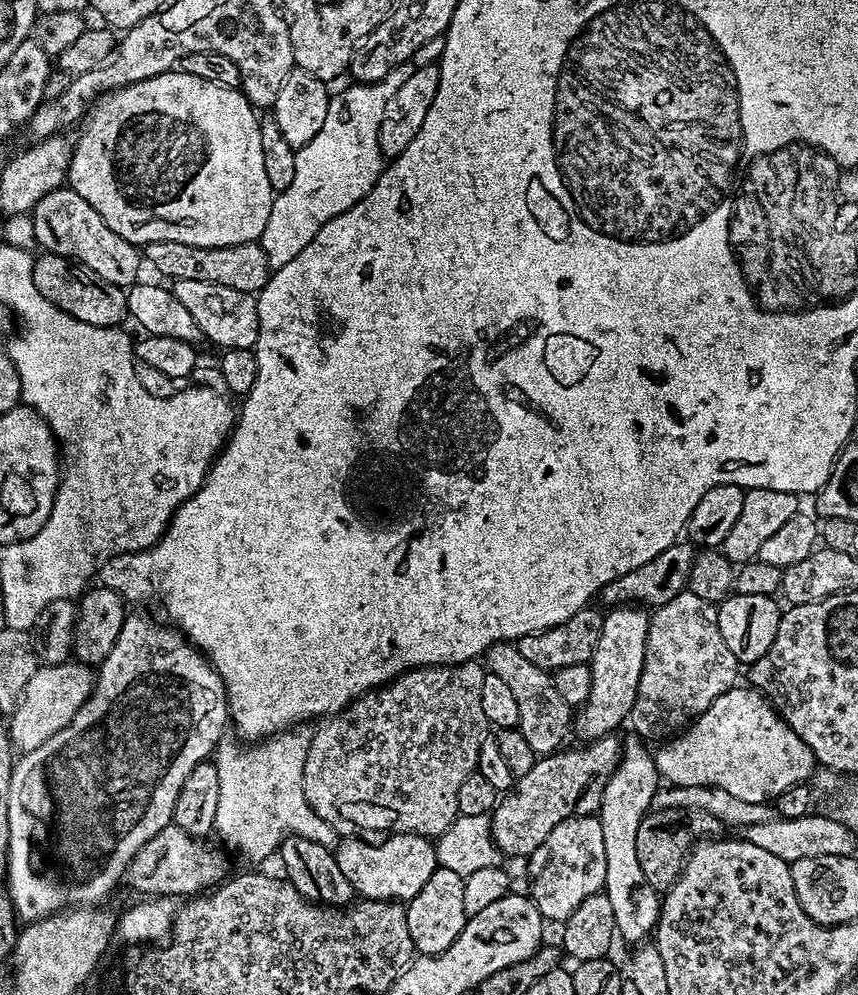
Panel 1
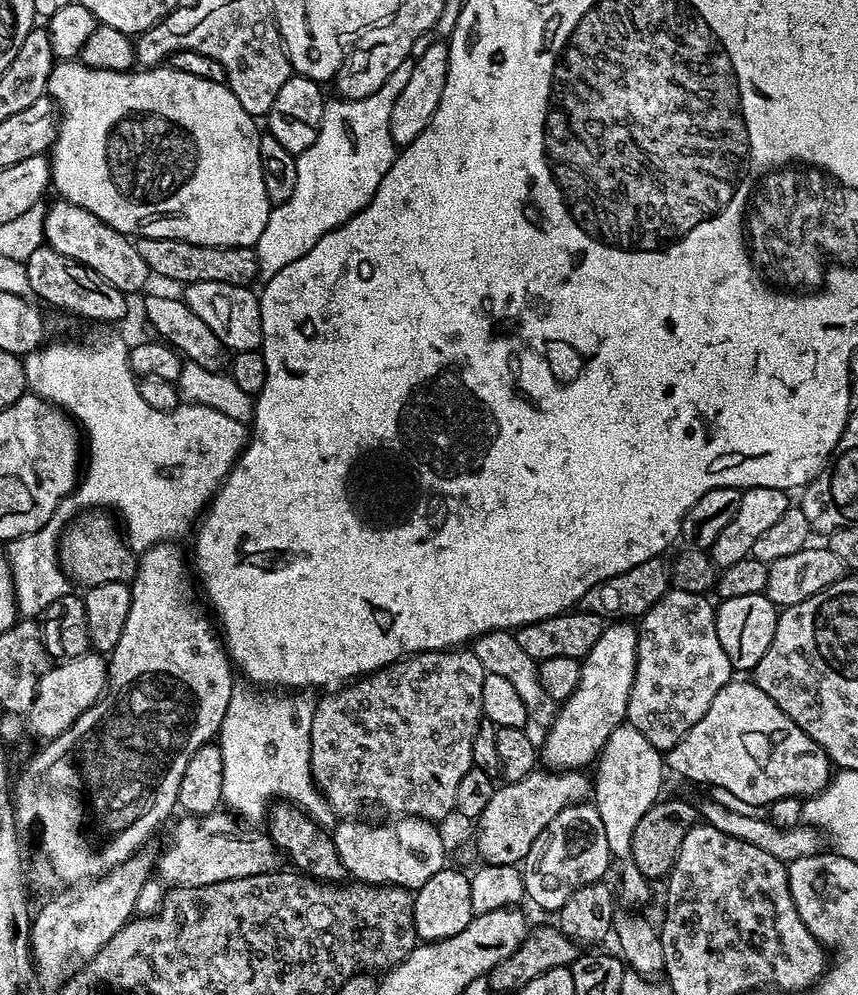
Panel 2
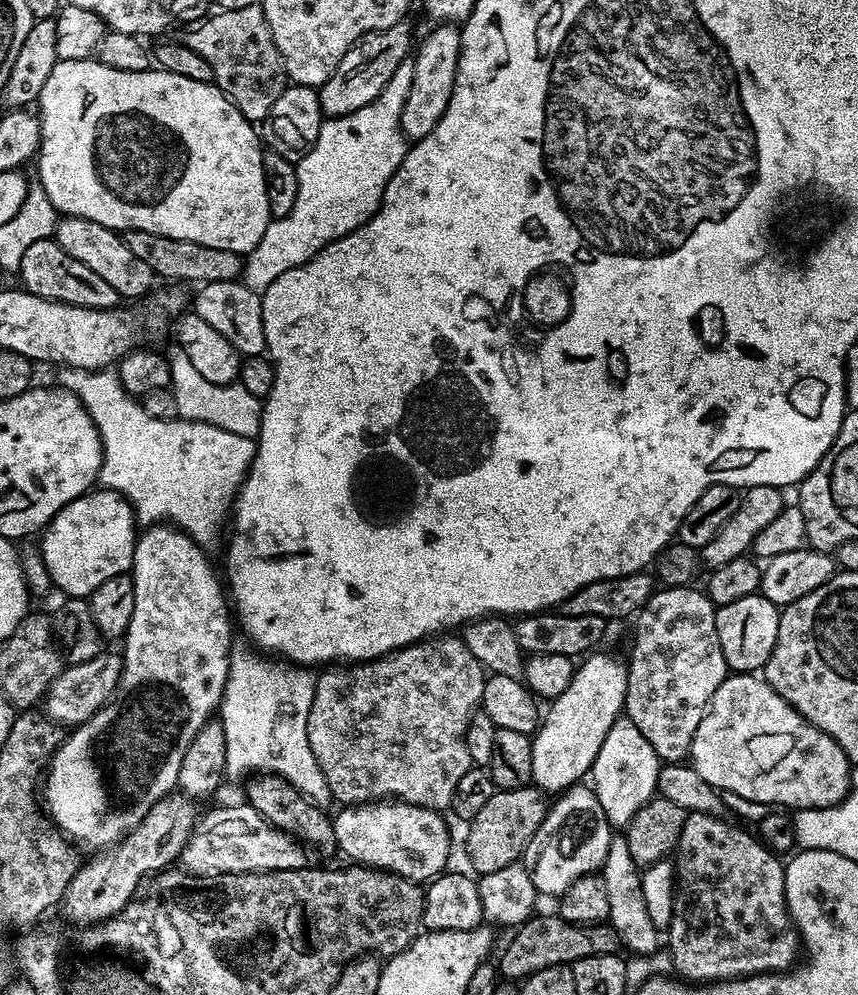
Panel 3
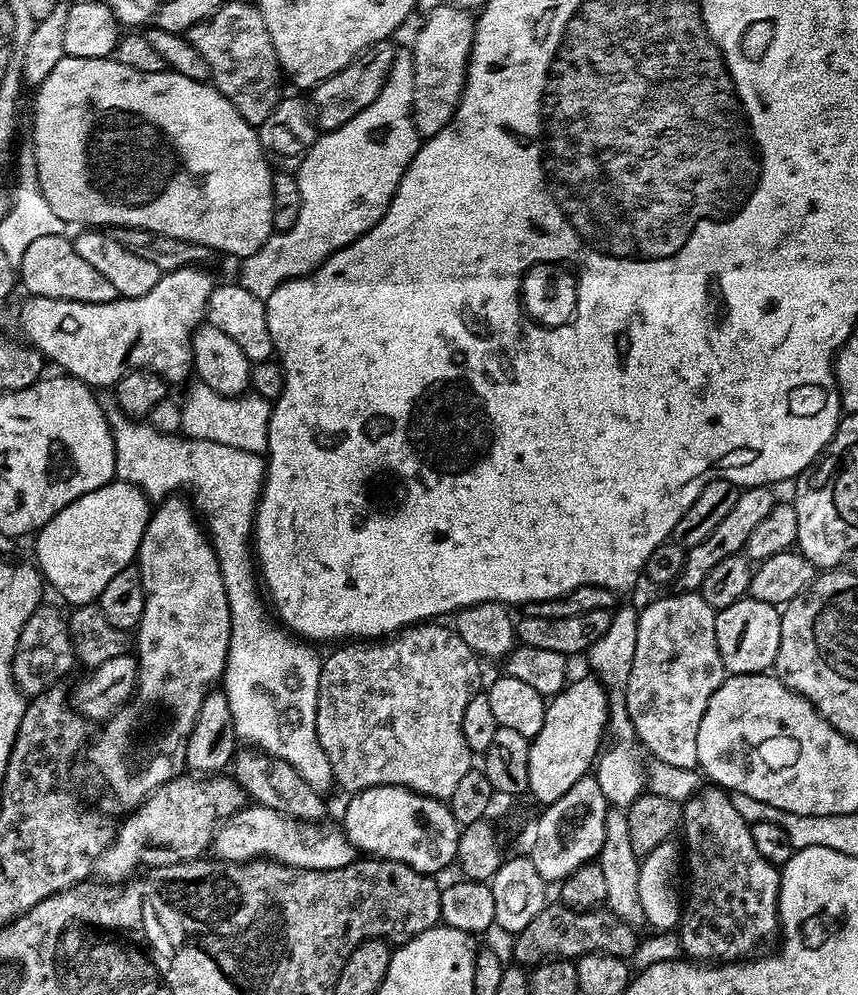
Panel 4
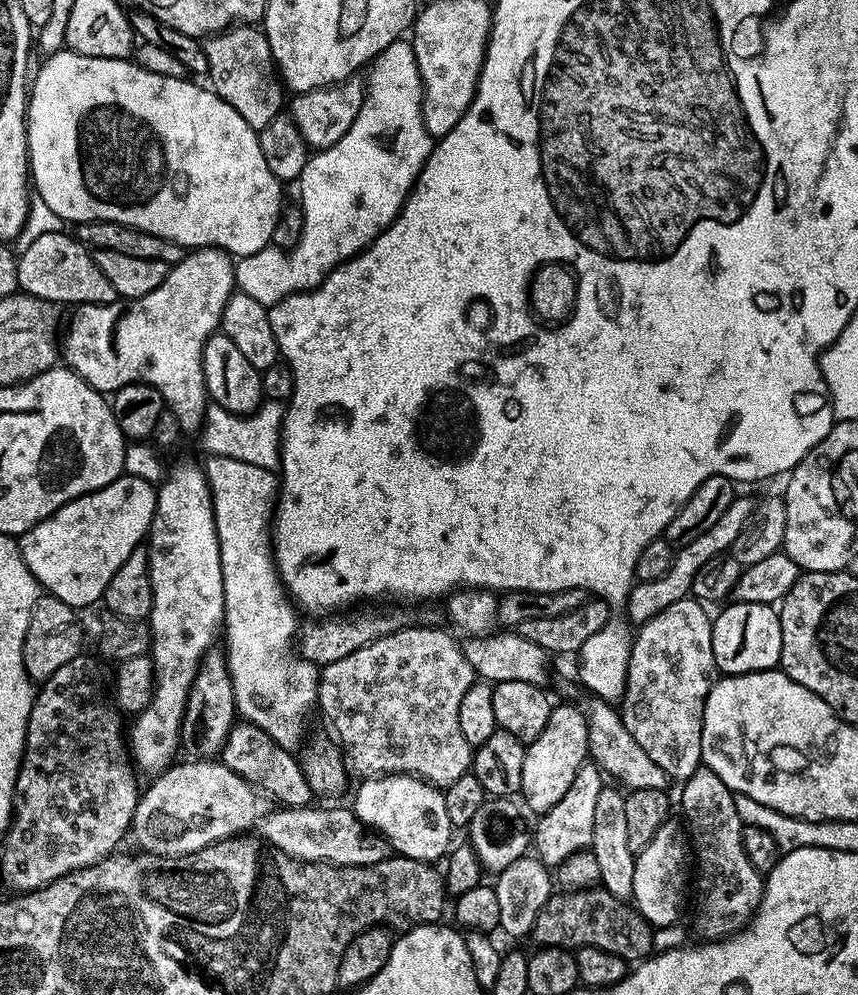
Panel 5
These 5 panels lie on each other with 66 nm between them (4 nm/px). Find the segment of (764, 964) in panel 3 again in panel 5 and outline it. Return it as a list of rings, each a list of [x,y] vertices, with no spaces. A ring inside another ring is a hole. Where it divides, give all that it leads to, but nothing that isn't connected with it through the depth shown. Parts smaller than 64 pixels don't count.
[[[699,767],[689,780],[683,781],[680,792],[680,808],[684,811],[683,823],[686,825],[686,836],[690,841],[690,852],[694,857],[694,892],[696,888],[696,905],[692,908],[692,924],[701,941],[715,942],[721,938],[733,936],[741,932],[747,924],[751,924],[764,897],[765,877],[754,866],[750,866],[750,858],[746,858],[746,850],[742,850],[742,830],[738,811],[735,809],[735,798],[732,791],[714,774],[714,770]]]

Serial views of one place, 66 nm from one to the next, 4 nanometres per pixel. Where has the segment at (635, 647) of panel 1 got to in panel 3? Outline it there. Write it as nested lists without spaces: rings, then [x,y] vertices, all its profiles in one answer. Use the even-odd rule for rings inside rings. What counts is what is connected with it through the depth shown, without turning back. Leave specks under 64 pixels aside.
[[[593,651],[579,661],[578,667],[570,678],[570,686],[566,686],[566,690],[562,690],[562,694],[558,694],[555,700],[547,705],[548,712],[546,708],[532,736],[532,753],[530,754],[532,784],[545,794],[559,794],[564,789],[581,783],[591,773],[592,763],[598,757],[610,726],[614,726],[615,720],[620,718],[624,712],[628,665],[623,659],[619,660],[618,657],[611,656],[608,652],[600,651]]]

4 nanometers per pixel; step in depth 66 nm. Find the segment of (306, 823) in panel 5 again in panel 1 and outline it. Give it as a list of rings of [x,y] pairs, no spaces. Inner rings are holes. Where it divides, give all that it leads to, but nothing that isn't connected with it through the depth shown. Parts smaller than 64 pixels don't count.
[[[170,823],[158,830],[158,834],[154,834],[154,838],[150,838],[150,842],[138,850],[138,854],[134,854],[126,869],[126,884],[128,880],[134,891],[144,892],[140,894],[148,898],[191,898],[221,883],[228,874],[228,860],[223,856],[225,853],[216,848],[211,848],[203,839],[186,834],[186,830],[177,824]]]

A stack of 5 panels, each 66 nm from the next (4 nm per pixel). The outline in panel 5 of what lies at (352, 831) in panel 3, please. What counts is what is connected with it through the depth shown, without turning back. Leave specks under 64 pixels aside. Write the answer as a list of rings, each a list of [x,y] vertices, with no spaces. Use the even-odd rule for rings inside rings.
[[[373,776],[359,783],[355,814],[365,828],[387,840],[393,853],[429,862],[447,857],[454,844],[454,829],[446,815],[446,798],[441,789],[416,776]]]

